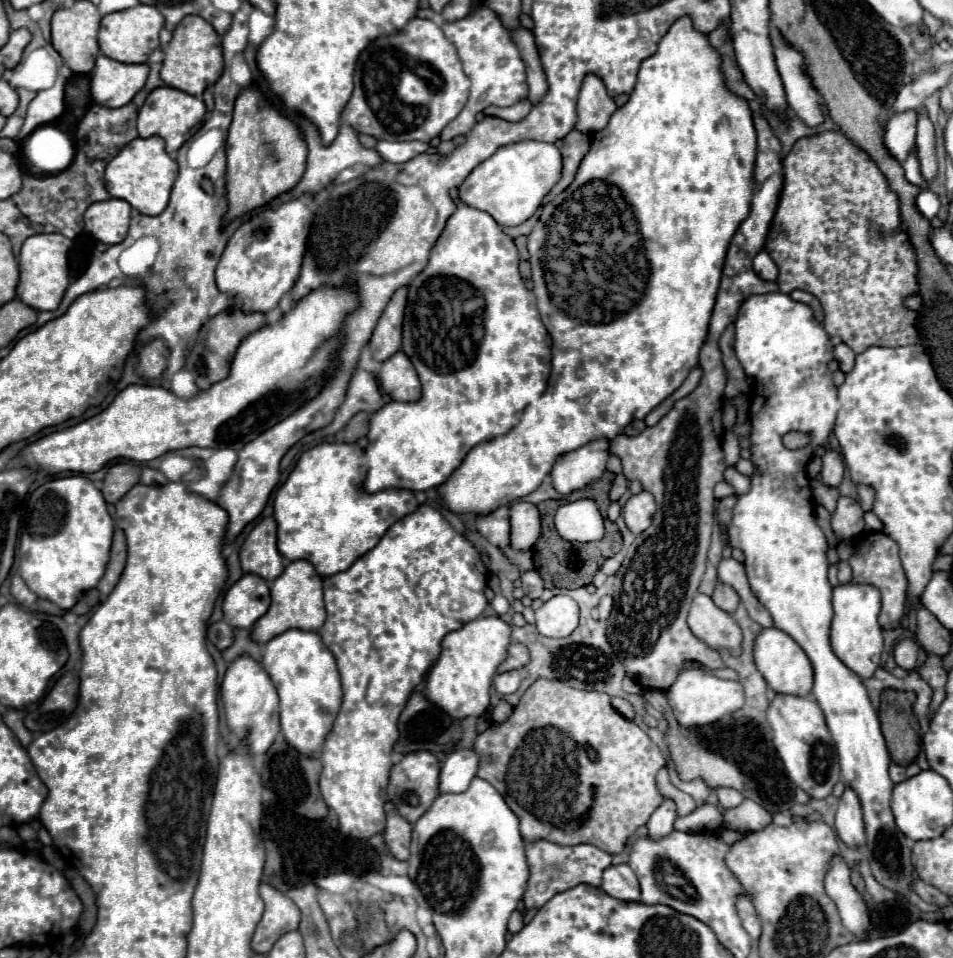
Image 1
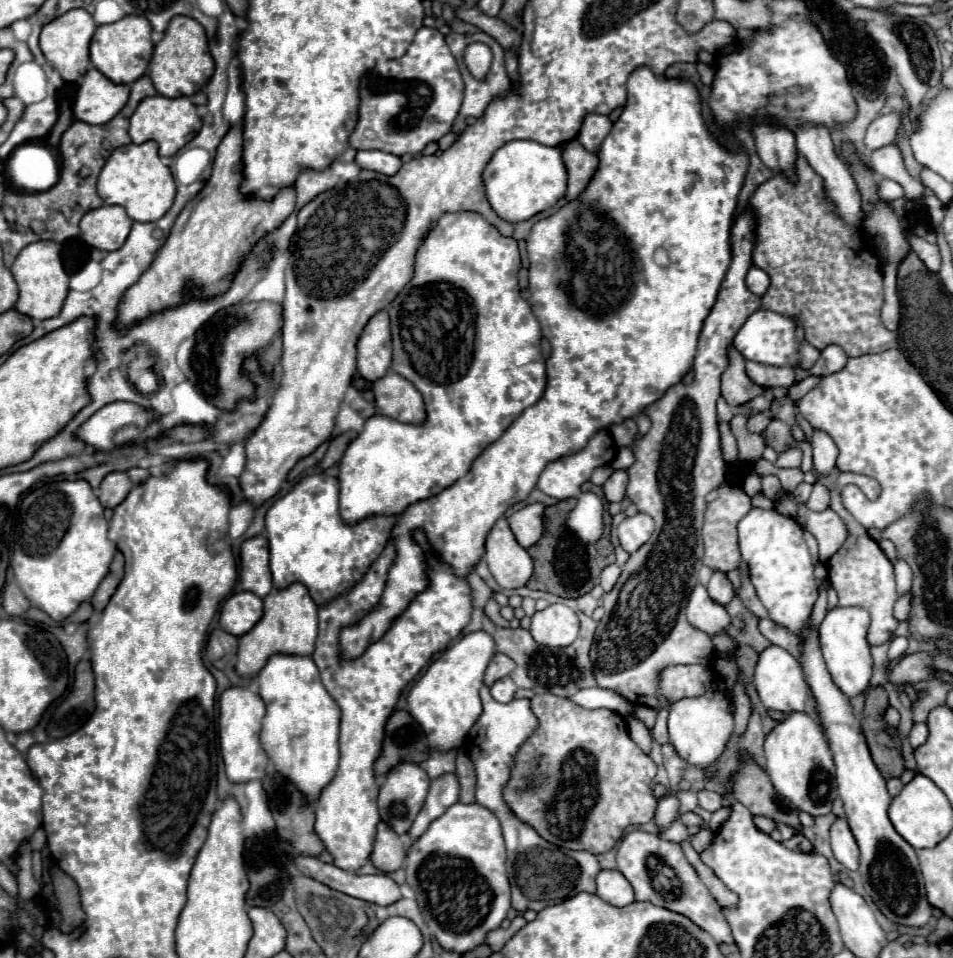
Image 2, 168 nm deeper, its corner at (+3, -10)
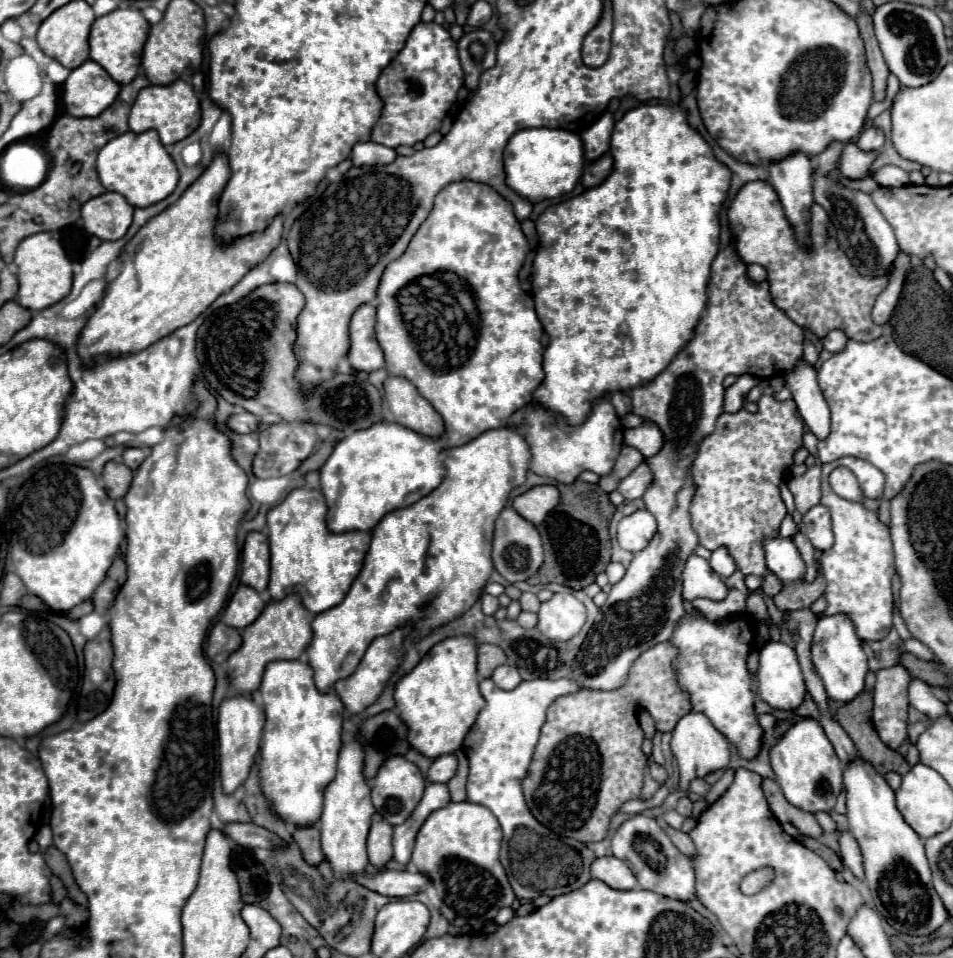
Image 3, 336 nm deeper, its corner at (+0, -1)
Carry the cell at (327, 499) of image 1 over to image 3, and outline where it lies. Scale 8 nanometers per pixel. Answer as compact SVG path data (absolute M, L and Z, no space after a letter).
M308 488L292 490L284 502L268 512L268 538L270 598L282 600L296 594L312 614L334 608L344 600L352 580L360 572L364 552L370 544L370 532L346 532L340 536L328 532L328 528L324 528L324 500L320 500L320 492Z

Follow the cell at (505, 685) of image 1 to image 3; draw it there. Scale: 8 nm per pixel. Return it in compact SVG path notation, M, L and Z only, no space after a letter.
M498 666L494 672L492 672L492 680L494 680L494 684L498 686L498 688L502 688L502 690L512 690L512 688L516 688L516 684L520 684L522 682L522 678L520 678L520 674L516 672L516 668L512 668L512 666Z

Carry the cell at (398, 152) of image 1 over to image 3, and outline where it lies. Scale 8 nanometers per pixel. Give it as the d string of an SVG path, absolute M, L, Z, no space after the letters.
M360 142L352 148L352 164L354 166L378 166L390 164L396 158L396 152L388 146L376 142Z

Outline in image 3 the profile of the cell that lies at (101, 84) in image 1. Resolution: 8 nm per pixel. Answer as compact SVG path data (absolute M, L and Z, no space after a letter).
M86 60L82 66L74 68L62 90L64 112L74 118L96 118L104 112L112 100L116 100L120 86L96 64Z

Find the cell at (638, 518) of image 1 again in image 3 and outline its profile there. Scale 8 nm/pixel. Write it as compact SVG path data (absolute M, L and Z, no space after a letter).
M636 510L618 524L618 544L628 552L640 552L656 534L656 518L648 510Z

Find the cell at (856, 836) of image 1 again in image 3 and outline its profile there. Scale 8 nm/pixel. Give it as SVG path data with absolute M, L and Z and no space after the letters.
M842 832L840 834L840 850L842 850L842 864L856 876L856 878L864 878L864 868L862 868L862 854L860 848L856 844L856 838L850 832Z

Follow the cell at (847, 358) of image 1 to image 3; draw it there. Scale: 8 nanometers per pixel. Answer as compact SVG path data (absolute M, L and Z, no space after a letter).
M830 330L830 332L822 338L822 342L824 342L824 348L826 348L826 350L830 350L830 352L836 354L836 352L842 352L842 350L844 350L848 338L846 338L846 334L844 334L842 330Z

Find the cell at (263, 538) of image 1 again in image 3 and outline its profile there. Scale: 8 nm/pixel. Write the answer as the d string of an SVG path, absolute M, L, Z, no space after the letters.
M250 532L242 550L242 576L240 582L264 592L270 576L270 548L268 538L262 532Z

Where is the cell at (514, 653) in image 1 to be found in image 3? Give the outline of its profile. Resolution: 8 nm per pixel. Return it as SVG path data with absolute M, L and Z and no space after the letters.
M478 644L478 676L490 678L494 668L504 664L506 656L504 652L494 644Z

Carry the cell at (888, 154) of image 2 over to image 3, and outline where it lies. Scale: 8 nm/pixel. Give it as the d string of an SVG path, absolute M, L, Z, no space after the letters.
M848 142L840 156L840 170L846 178L852 178L852 180L866 178L868 168L876 156L878 156L876 152L860 152L860 148L856 148L854 142Z

